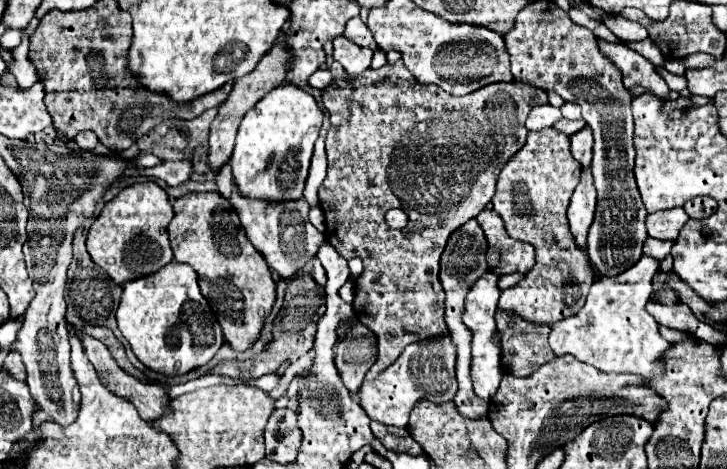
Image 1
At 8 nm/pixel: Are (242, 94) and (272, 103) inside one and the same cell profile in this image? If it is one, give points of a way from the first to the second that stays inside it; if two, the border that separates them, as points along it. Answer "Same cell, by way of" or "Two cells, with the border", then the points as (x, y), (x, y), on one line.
Two cells, with the border (237, 134), (244, 115), (250, 109), (253, 109), (254, 105), (261, 101), (262, 97), (266, 96), (266, 93), (269, 93), (272, 89), (285, 82)

